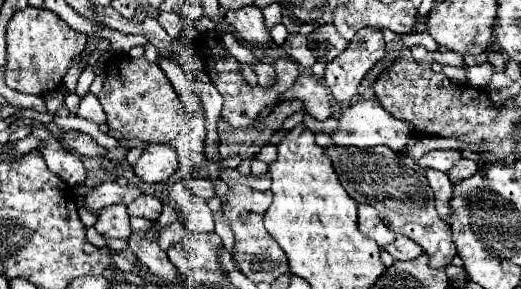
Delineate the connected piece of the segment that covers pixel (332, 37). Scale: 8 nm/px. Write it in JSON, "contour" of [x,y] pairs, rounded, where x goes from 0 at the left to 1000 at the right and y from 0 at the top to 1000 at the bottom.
{"contour":[[[633,80],[633,87],[610,93],[607,107],[599,107],[591,121],[591,163],[599,170],[599,183],[610,211],[633,218],[637,204],[645,204],[668,163],[668,142]]]}

